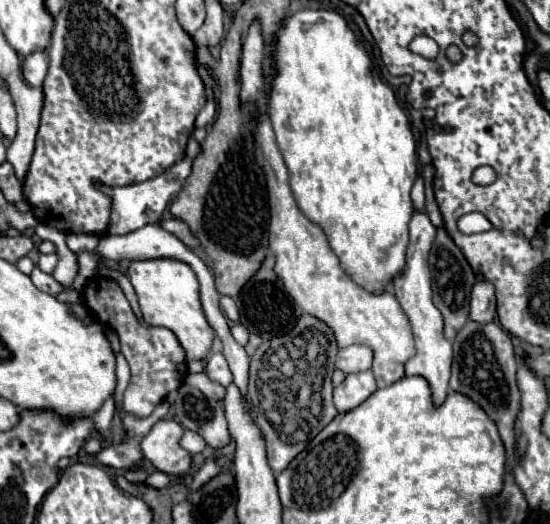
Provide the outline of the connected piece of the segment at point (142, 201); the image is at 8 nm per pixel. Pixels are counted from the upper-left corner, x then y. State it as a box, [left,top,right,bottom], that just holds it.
[106,157,192,235]

